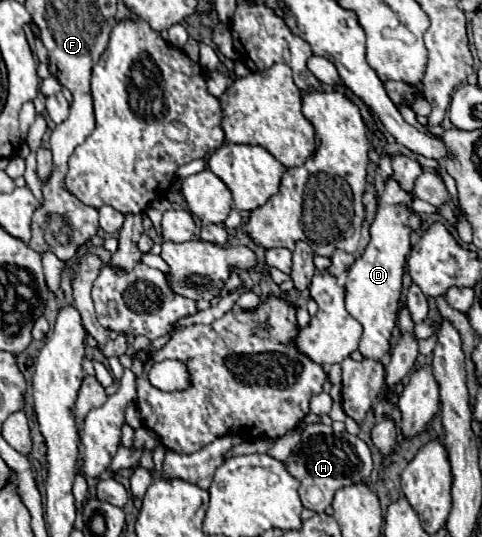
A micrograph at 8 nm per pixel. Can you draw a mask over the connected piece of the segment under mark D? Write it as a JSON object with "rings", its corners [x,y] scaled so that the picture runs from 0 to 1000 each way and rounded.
{"rings":[[[815,328],[799,339],[786,361],[782,402],[766,425],[770,447],[757,469],[724,499],[724,514],[716,529],[720,540],[716,574],[753,607],[753,629],[745,652],[757,667],[790,670],[795,659],[807,652],[807,626],[820,611],[824,581],[836,551],[836,499],[840,499],[840,480],[853,469],[853,432],[873,425],[878,417],[869,399],[853,387],[857,369],[861,369],[857,358],[840,358]]]}

